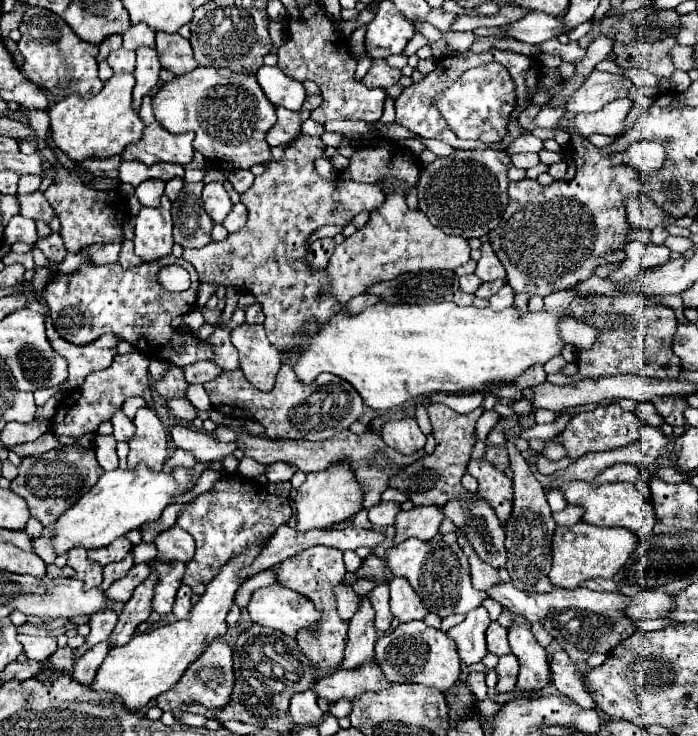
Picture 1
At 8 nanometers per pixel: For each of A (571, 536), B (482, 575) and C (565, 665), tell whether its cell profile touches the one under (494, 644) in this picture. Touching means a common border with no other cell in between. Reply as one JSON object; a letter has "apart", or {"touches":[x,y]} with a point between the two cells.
{"A":"apart","B":"apart","C":"apart"}

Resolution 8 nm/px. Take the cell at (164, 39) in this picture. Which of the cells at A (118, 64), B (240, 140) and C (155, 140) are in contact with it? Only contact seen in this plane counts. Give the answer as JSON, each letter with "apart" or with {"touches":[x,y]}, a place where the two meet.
{"A":"apart","B":{"touches":[187,72]},"C":"apart"}

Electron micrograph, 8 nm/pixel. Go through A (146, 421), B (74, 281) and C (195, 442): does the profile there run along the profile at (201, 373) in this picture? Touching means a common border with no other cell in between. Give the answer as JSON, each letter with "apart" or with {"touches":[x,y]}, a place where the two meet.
{"A":"apart","B":{"touches":[197,362]},"C":"apart"}

